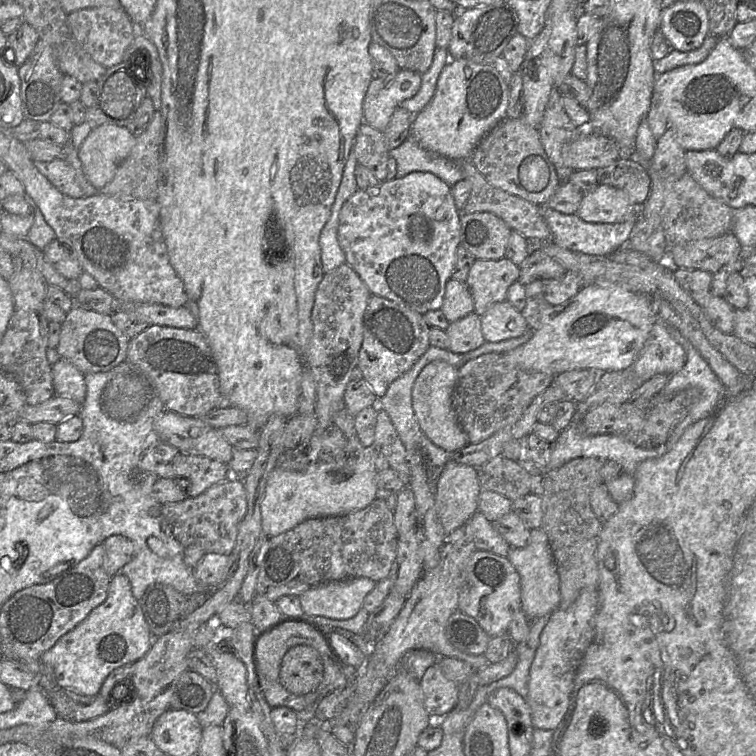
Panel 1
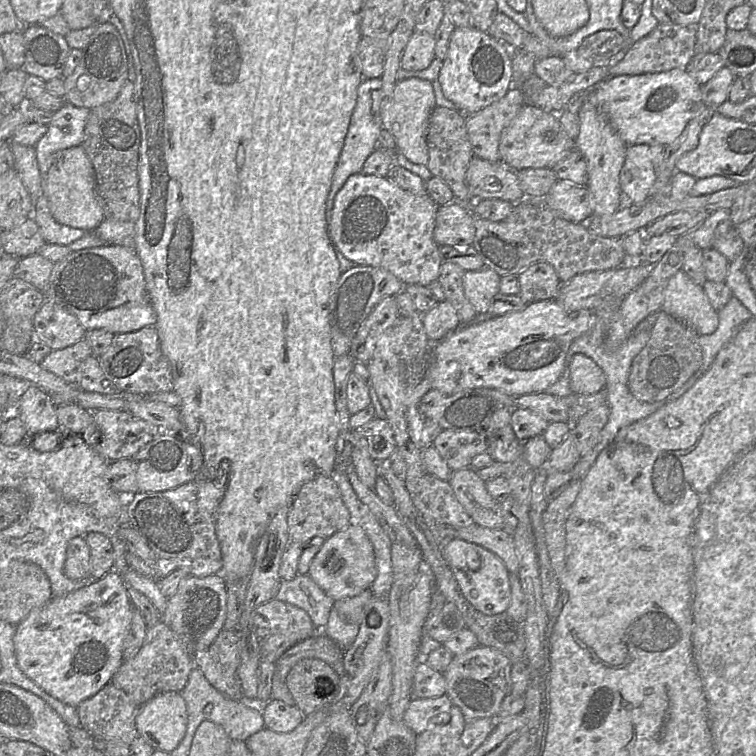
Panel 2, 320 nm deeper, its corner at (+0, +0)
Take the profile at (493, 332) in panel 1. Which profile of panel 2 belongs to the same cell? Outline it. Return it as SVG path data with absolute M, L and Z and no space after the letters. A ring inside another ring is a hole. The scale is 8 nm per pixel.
M486 266L477 271L465 271L464 293L478 314L488 311L493 298L499 293L500 279L500 275Z

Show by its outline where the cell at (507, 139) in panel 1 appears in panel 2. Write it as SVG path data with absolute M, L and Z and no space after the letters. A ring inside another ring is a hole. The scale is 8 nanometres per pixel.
M511 86L506 94L483 109L465 114L465 126L473 156L487 161L499 161L501 132L525 105L519 87Z

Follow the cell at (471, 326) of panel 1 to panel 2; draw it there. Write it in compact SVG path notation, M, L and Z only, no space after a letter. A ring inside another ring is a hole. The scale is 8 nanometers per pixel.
M447 300L438 302L431 310L423 313L422 322L431 343L441 341L461 325L455 308Z

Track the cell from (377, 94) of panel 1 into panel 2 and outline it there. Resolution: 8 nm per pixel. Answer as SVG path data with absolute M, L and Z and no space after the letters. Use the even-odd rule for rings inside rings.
M414 31L402 53L400 68L408 71L427 68L435 58L434 48L434 35Z

